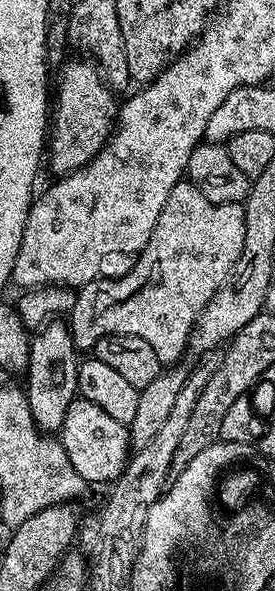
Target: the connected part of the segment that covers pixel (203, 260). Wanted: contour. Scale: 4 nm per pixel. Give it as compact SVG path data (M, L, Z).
M188 179L171 187L171 195L167 195L167 203L163 203L163 211L159 211L155 231L151 231L151 239L147 239L138 253L131 271L122 277L107 277L80 286L75 305L67 314L67 324L78 350L92 350L93 344L109 333L139 335L139 339L147 339L147 343L155 347L162 366L176 366L189 349L189 336L197 316L231 275L243 251L244 230L244 204L213 203Z

